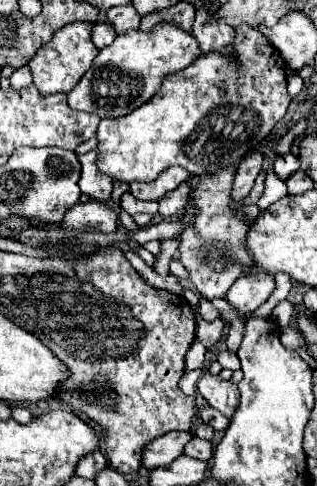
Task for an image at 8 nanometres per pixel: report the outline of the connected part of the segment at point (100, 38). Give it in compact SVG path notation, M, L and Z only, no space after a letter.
M97 23L97 25L93 25L93 43L95 43L97 49L107 47L115 39L115 35L117 33L113 31L113 27L109 23Z

